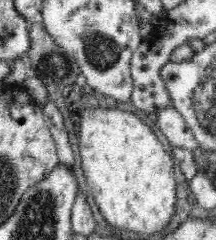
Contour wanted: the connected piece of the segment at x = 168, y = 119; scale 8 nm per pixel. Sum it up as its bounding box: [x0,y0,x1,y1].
[156,107,200,154]

